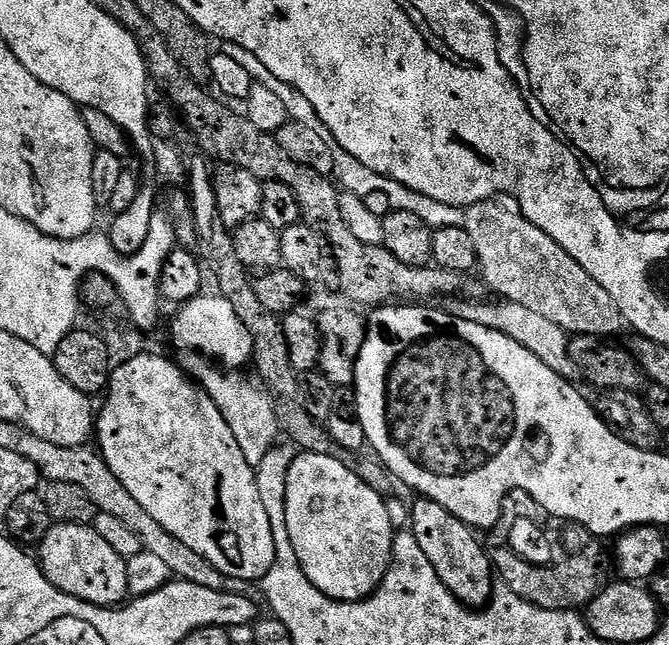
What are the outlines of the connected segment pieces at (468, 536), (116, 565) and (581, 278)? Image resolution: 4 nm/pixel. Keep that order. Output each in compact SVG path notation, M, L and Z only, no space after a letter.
M417 499L412 508L411 531L422 546L424 553L430 558L434 570L442 578L442 582L459 600L469 606L484 606L493 599L492 572L494 576L494 560L486 549L480 545L477 533L466 522L458 519L453 512L446 510L441 504L434 504L427 499Z
M57 523L45 534L39 548L38 563L44 569L45 576L56 588L62 589L66 594L87 604L96 604L99 608L115 608L129 599L128 560L120 555L118 549L105 536L98 534L95 527L87 524Z
M501 194L492 197L491 200L483 200L473 204L467 209L467 230L478 246L480 263L479 271L484 271L484 280L500 294L499 297L521 303L535 313L542 314L547 321L554 322L562 330L572 336L599 336L601 338L616 338L620 331L625 331L626 321L618 302L610 298L610 294L586 270L578 261L566 254L550 234L546 234L534 222L524 217L524 211L514 196Z

